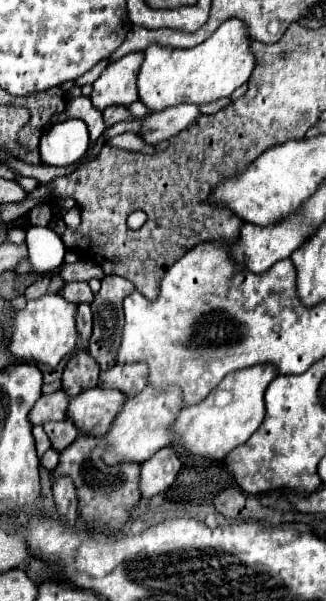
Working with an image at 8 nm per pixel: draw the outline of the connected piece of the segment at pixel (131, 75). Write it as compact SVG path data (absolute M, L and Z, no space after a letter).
M129 53L121 57L101 73L101 77L93 83L91 101L97 109L105 109L109 105L131 105L137 101L137 73L143 63L143 53Z

